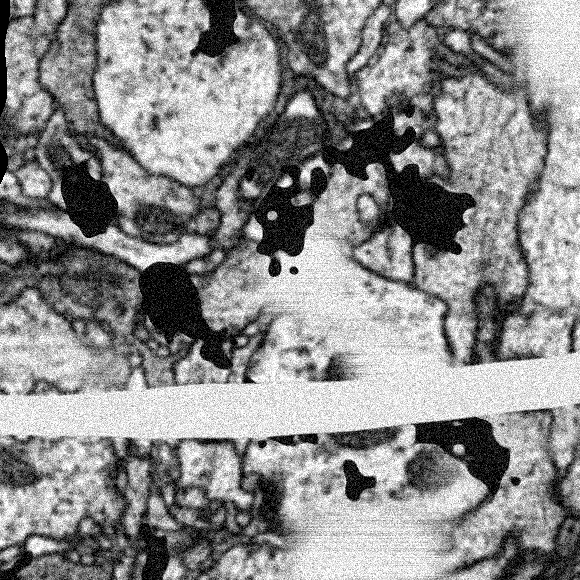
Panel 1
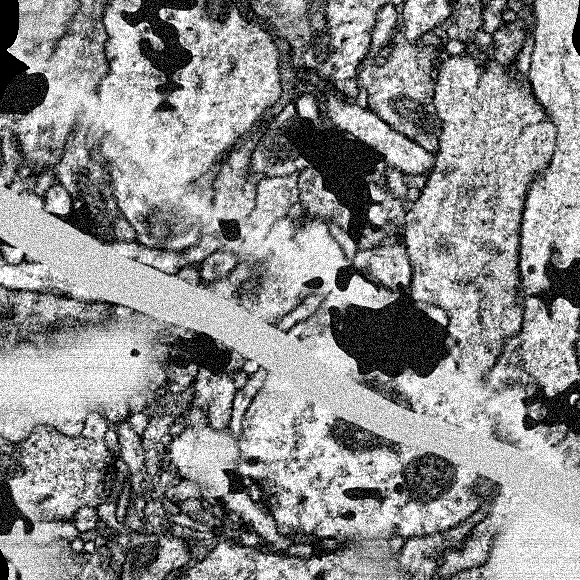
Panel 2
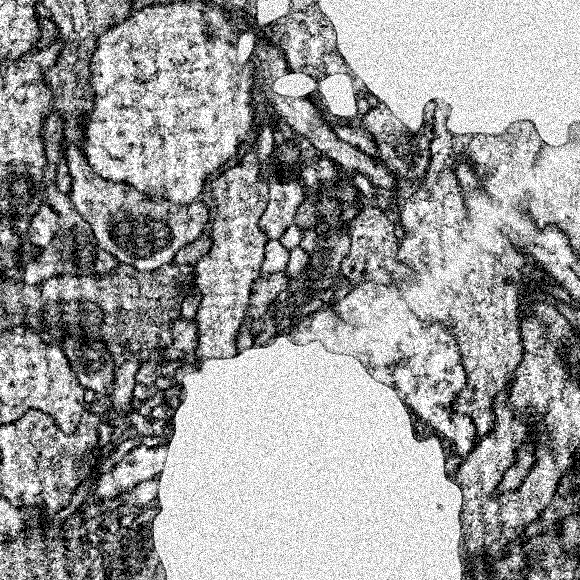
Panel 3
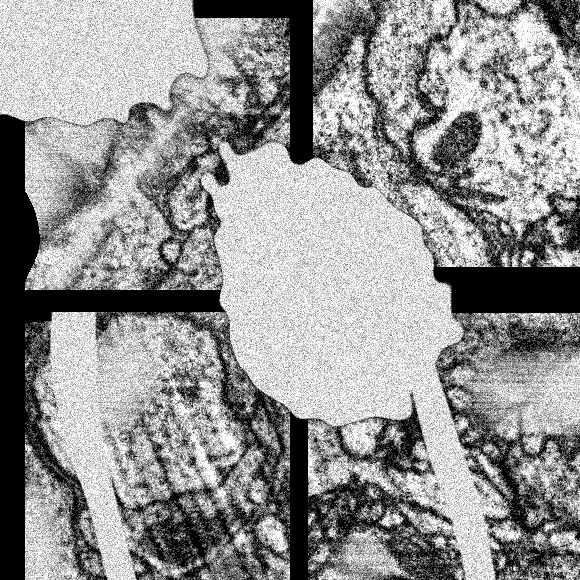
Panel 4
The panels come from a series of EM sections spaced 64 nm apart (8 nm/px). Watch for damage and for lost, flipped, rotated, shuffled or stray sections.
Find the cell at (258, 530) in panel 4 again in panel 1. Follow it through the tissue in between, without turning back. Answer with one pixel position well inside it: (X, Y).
(37, 183)

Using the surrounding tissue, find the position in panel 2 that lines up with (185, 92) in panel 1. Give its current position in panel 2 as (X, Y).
(188, 97)

